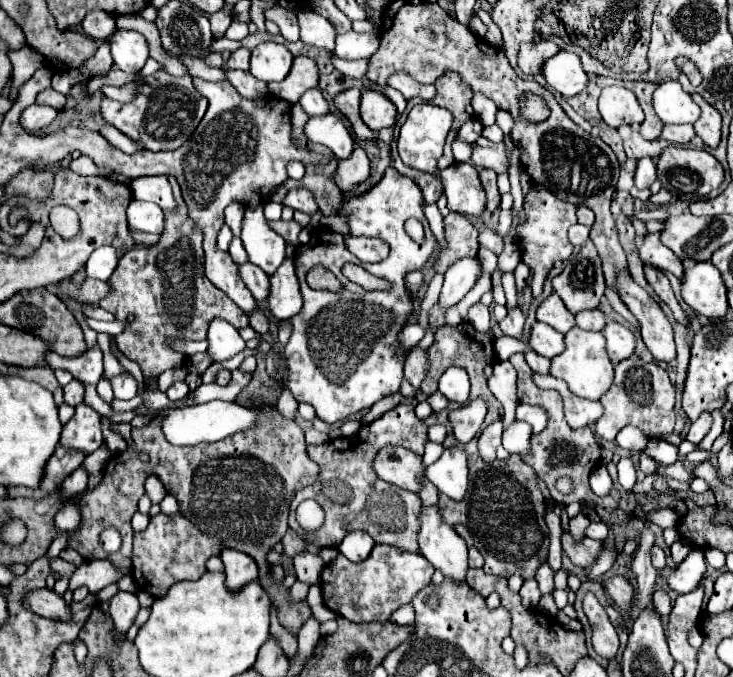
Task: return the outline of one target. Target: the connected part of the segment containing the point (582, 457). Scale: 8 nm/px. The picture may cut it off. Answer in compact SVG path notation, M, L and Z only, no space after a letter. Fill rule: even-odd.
M522 354L510 356L512 366L518 370L518 400L522 404L532 404L532 406L542 406L548 412L548 428L544 432L540 432L540 436L532 436L530 440L530 452L524 458L526 464L530 464L536 474L546 482L550 496L560 502L560 504L570 504L570 502L582 502L582 500L594 500L598 508L606 508L606 510L614 510L618 506L620 500L620 492L612 490L612 494L608 494L606 498L598 498L590 486L588 486L588 476L592 472L592 468L596 464L600 464L600 446L592 434L590 428L582 428L582 430L572 430L564 418L564 410L562 410L562 396L556 390L542 390L532 382L532 370L528 368L526 360ZM560 478L570 478L572 480L572 492L566 496L562 492L556 490L556 480Z

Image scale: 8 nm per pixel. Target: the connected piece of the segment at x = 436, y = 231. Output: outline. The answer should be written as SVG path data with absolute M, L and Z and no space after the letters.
M424 204L424 212L426 212L426 218L430 222L430 230L432 234L436 236L440 248L446 248L446 236L444 236L444 218L438 210L436 204Z

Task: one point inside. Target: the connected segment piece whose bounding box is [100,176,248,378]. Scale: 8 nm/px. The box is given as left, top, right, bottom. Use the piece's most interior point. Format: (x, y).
(136, 297)

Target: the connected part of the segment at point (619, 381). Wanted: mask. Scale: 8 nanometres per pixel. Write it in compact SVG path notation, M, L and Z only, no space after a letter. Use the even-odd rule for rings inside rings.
M636 356L622 360L614 368L616 368L616 378L610 390L600 398L600 404L604 406L604 414L596 422L596 436L602 440L614 440L616 434L628 424L640 428L648 438L672 434L676 420L674 414L676 388L670 382L668 372L658 364L654 362L646 364Z

